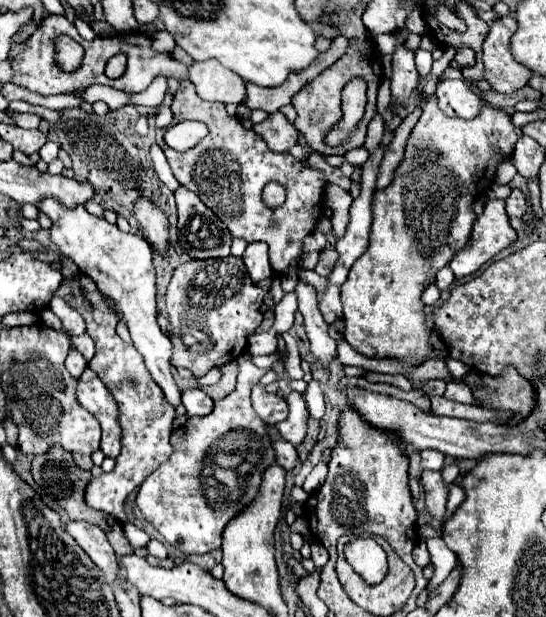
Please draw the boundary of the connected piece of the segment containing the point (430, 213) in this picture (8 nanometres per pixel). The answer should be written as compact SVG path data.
M430 96L426 102L420 102L420 98L418 98L418 104L422 106L422 116L420 116L420 120L416 122L416 126L414 126L414 130L412 130L412 134L410 134L410 138L408 138L408 142L406 142L404 160L402 160L402 164L396 168L392 184L390 184L388 188L384 188L384 190L376 190L376 194L374 194L374 200L372 200L374 222L372 222L372 232L370 232L370 246L368 246L368 250L354 262L354 266L350 268L348 280L346 280L344 286L340 288L340 298L342 298L342 306L344 306L344 338L346 338L346 342L348 342L356 352L360 352L360 354L364 354L364 356L368 356L368 358L392 358L392 356L394 356L394 358L402 358L402 360L406 360L406 362L410 362L410 364L414 364L414 366L422 364L422 360L424 360L426 356L430 356L430 352L432 352L432 344L430 344L430 332L432 332L432 328L426 324L426 306L424 306L424 302L420 300L420 296L422 296L424 288L430 286L430 284L436 280L436 272L438 272L440 268L448 266L448 262L452 260L452 256L454 256L454 254L468 242L468 238L470 238L472 224L474 224L474 220L476 220L476 216L474 216L474 212L472 212L474 196L472 196L472 192L470 192L470 186L472 186L472 180L474 180L474 176L476 176L476 172L478 172L478 164L494 162L494 170L496 170L496 166L498 166L504 158L508 158L508 156L512 154L512 148L514 148L516 140L522 136L522 130L516 128L516 126L512 126L510 116L508 116L506 112L496 110L496 108L492 108L492 106L488 106L488 104L484 104L482 110L480 110L480 114L478 114L476 118L472 118L472 120L462 120L462 118L450 118L450 116L446 116L446 114L438 108L438 100L436 100L434 96Z

